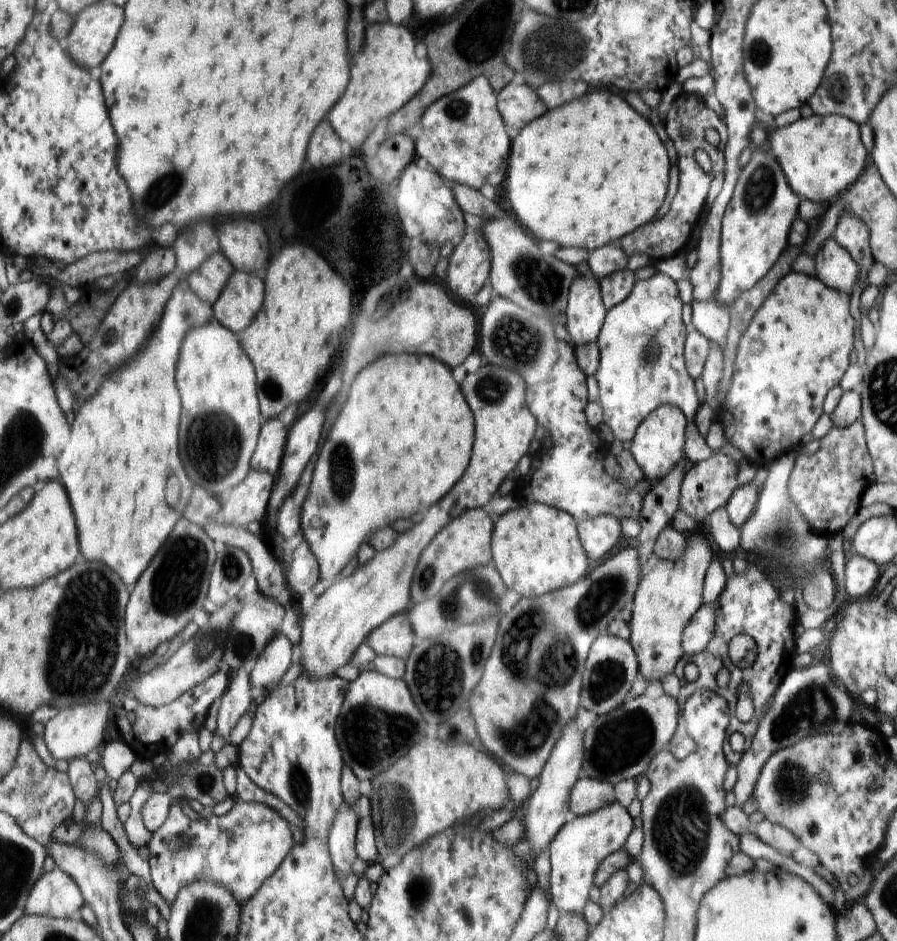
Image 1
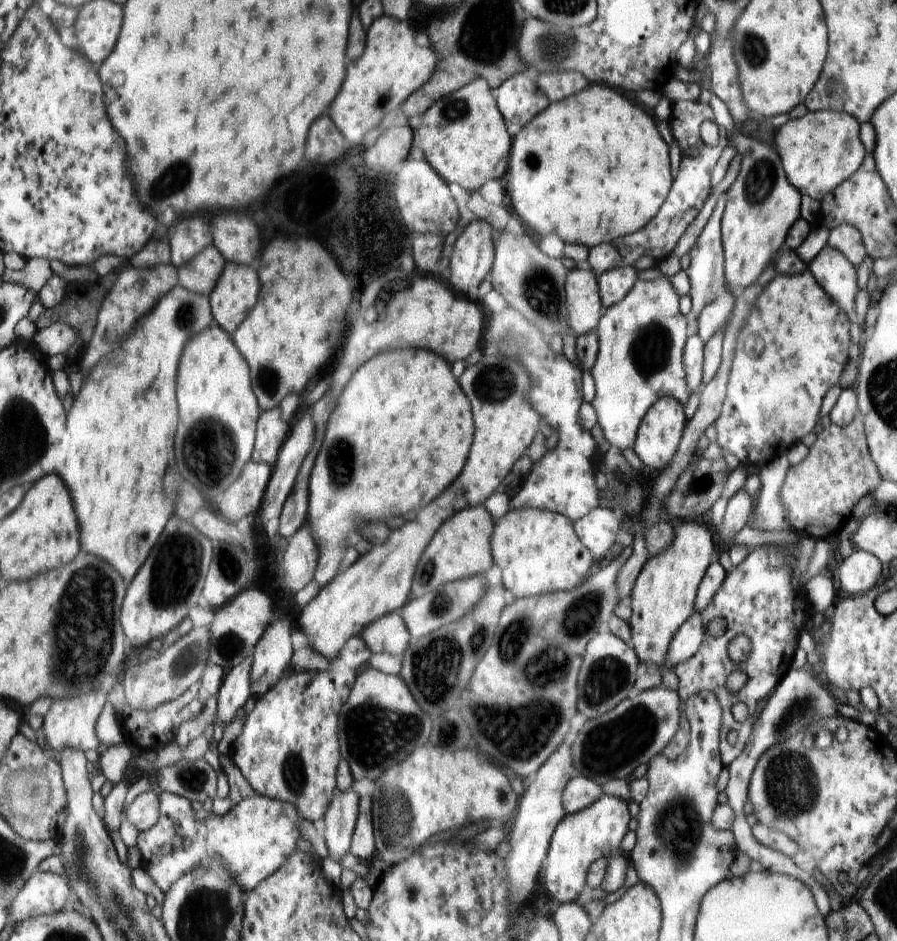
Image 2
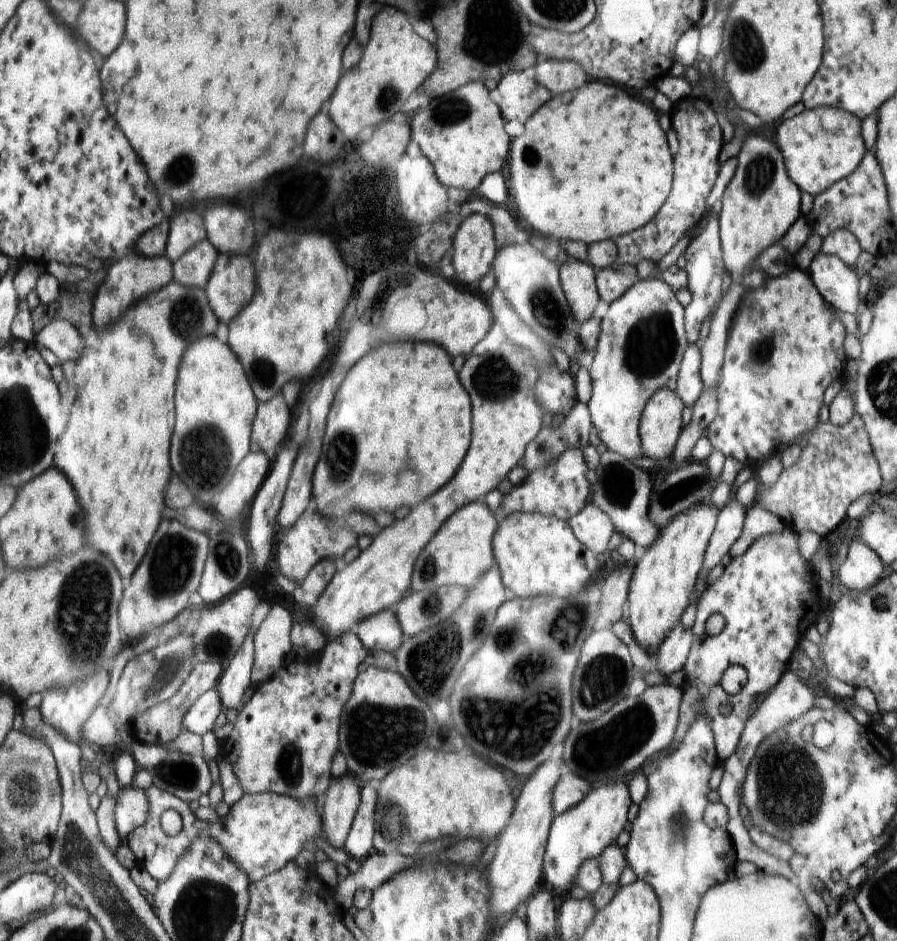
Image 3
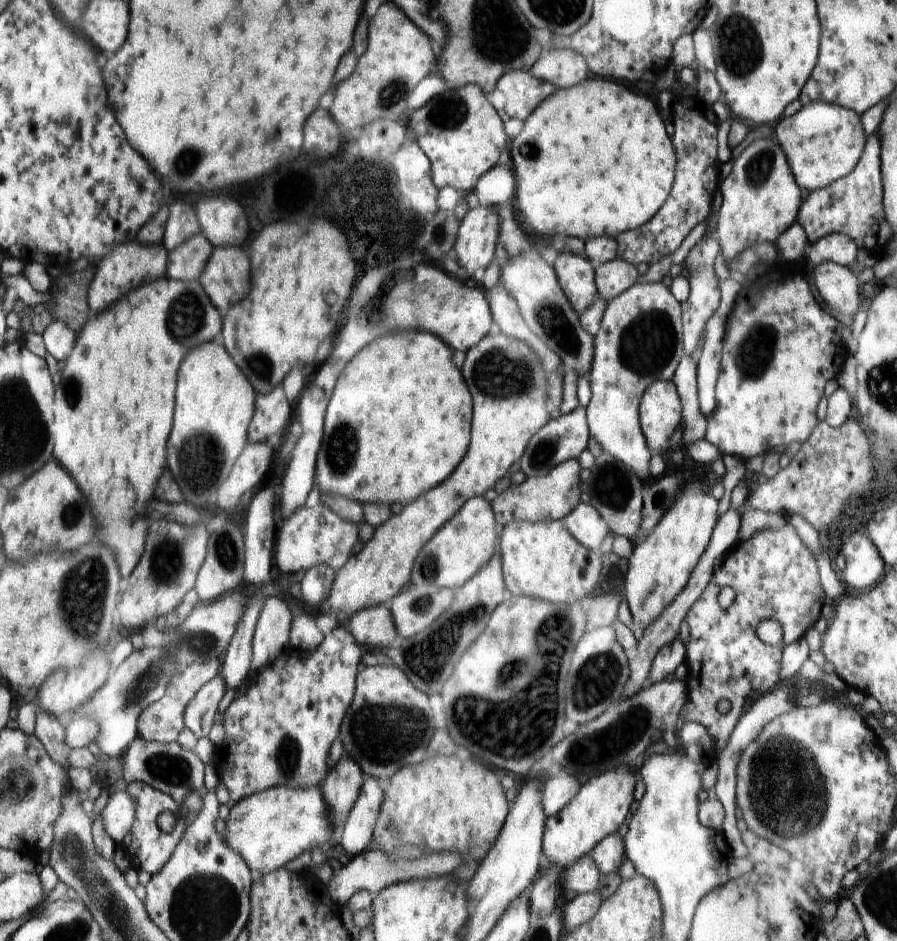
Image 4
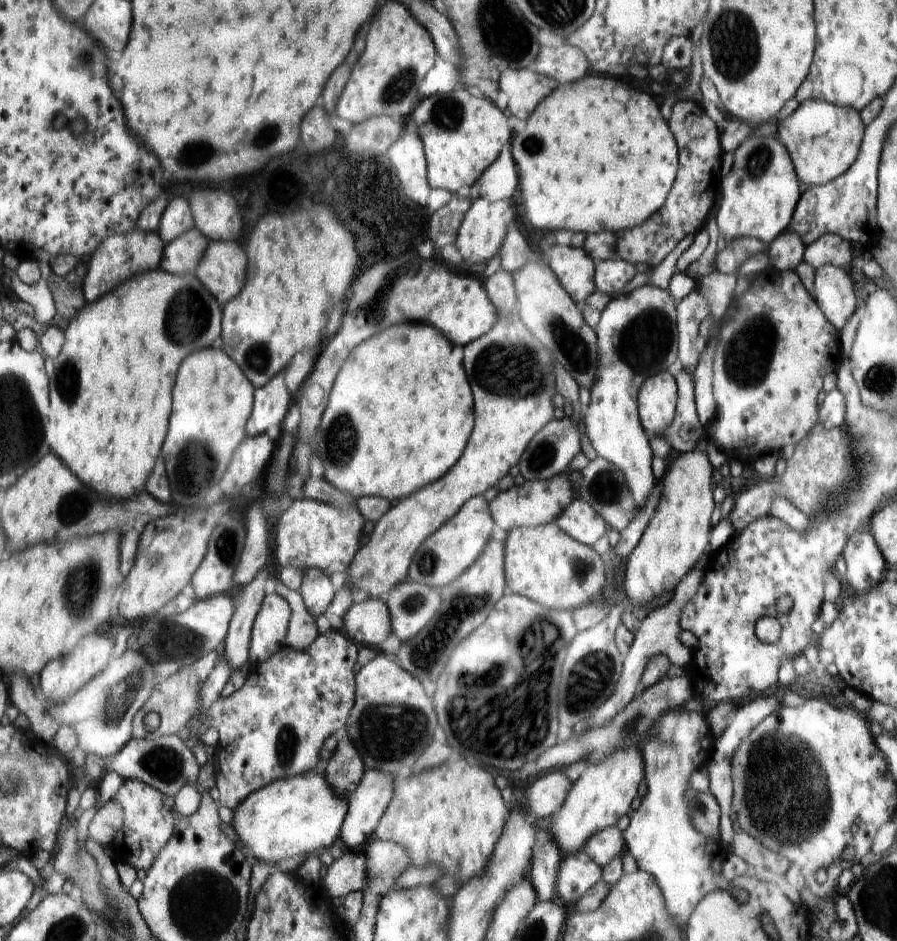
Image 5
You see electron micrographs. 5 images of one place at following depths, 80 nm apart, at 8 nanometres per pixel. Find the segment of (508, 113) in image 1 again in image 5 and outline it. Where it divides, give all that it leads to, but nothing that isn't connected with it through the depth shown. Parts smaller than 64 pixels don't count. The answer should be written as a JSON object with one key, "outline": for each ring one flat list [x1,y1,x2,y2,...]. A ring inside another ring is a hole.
{"outline":[[531,68,506,71,500,78,500,92,508,97,507,109,522,120,527,120,539,102,557,85,554,79]]}

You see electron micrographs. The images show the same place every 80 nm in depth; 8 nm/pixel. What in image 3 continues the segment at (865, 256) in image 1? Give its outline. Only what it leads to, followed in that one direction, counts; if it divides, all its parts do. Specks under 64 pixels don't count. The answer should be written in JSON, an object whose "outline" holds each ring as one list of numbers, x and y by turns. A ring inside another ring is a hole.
{"outline":[[836,229,823,238,820,252,838,256,850,268,853,268,863,249,859,240,846,229]]}

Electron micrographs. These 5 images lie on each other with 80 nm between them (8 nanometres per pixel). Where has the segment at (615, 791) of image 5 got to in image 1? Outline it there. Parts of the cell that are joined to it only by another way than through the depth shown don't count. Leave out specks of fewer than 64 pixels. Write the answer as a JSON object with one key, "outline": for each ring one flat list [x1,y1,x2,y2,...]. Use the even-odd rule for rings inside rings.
{"outline":[[616,801,596,812,572,818,553,838,550,844,551,874,549,892,560,913,582,915,590,900,588,892,594,884,601,862,612,853,624,849,630,832,634,830,633,818,627,808]]}

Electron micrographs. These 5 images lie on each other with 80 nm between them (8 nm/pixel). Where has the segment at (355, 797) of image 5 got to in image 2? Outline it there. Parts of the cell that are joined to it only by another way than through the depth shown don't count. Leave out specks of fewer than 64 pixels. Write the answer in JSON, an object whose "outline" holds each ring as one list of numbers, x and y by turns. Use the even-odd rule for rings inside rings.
{"outline":[[370,796,359,798,357,822,355,823,352,842,350,842,350,853,360,862,372,860,377,846,374,846,374,834,372,832,373,804,370,804]]}

